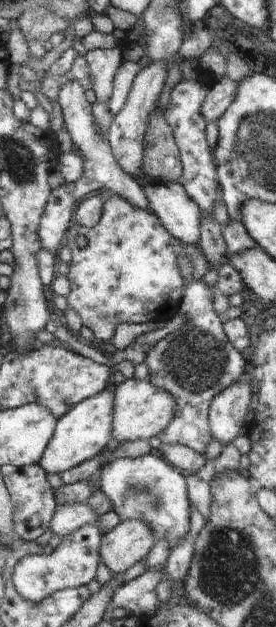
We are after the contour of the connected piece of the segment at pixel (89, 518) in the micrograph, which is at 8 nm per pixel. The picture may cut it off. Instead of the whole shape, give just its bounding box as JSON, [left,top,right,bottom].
[51,504,101,537]

